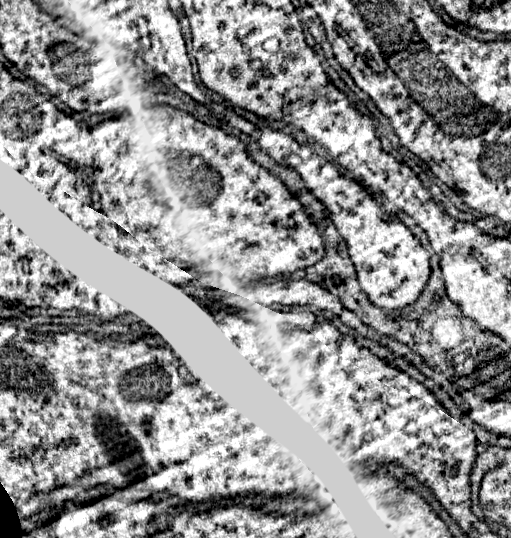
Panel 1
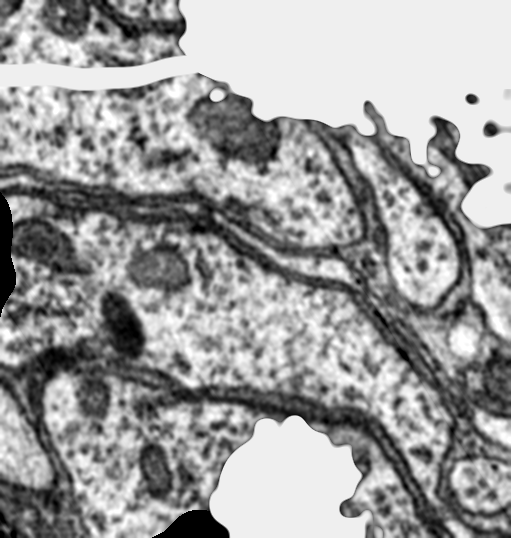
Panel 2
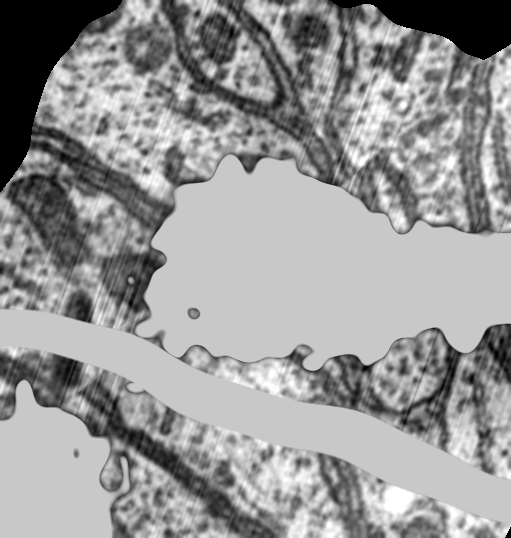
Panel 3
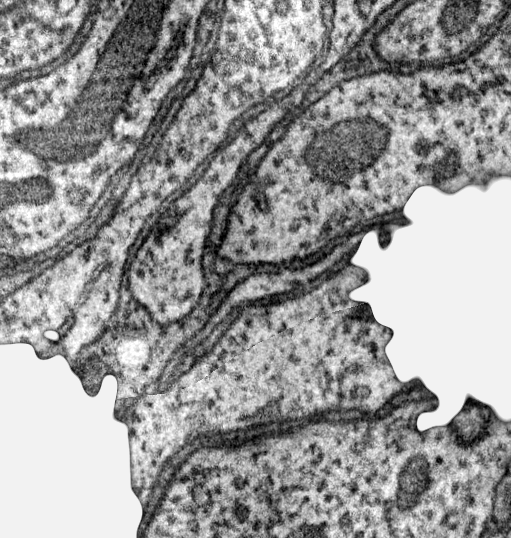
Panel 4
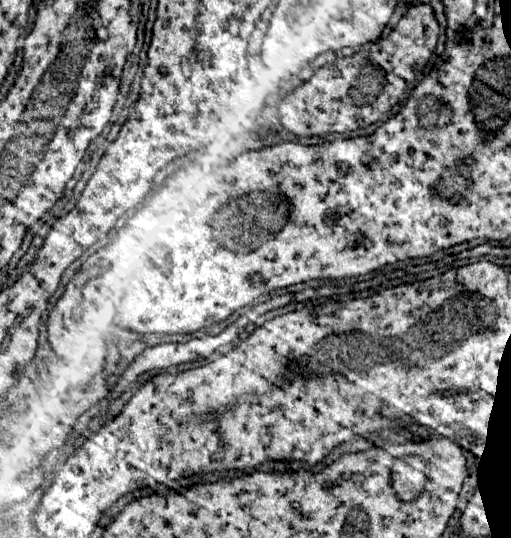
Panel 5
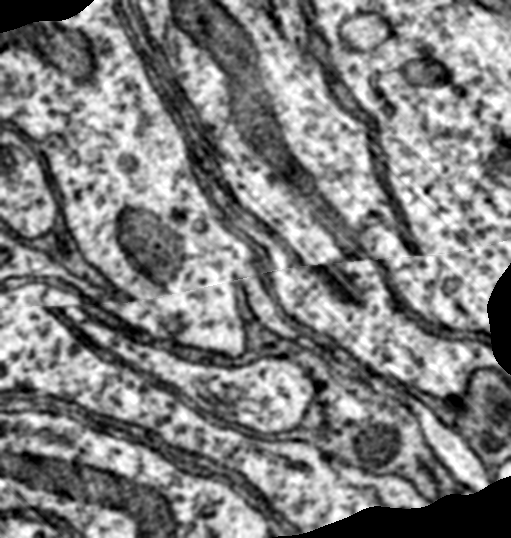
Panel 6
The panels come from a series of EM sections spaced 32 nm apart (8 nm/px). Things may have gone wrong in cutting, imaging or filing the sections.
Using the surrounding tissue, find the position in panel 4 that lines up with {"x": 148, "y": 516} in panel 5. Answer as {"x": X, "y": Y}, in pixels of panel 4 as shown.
{"x": 208, "y": 463}

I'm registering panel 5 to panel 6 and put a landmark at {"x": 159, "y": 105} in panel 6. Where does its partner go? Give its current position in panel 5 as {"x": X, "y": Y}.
{"x": 381, "y": 262}

